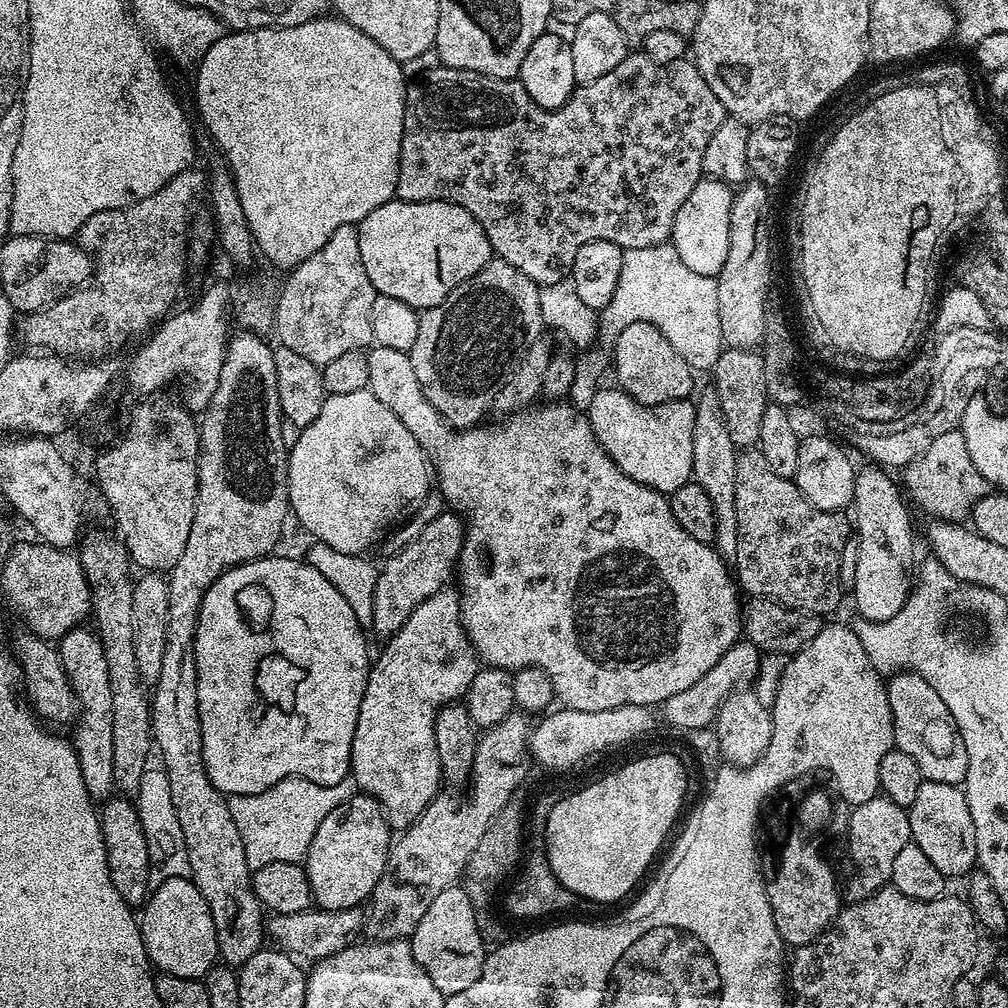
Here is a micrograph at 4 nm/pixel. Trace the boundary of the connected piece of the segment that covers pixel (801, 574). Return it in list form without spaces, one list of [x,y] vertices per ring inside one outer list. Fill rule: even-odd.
[[[753,446],[745,448],[737,455],[736,458],[736,485],[734,486],[735,499],[737,507],[738,520],[738,546],[737,554],[734,559],[734,576],[738,581],[739,587],[743,589],[749,597],[759,598],[762,600],[777,600],[779,604],[785,604],[790,610],[799,610],[810,612],[814,616],[821,618],[827,617],[827,612],[832,612],[840,604],[840,591],[842,585],[840,582],[840,563],[842,562],[842,550],[846,550],[846,542],[850,535],[850,520],[844,517],[843,511],[827,512],[818,510],[805,496],[800,493],[795,479],[787,480],[778,474],[774,474],[774,469],[766,463],[766,458],[762,458],[759,447]]]

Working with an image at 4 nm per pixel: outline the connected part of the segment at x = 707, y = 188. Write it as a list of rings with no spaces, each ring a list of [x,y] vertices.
[[[701,178],[694,190],[690,190],[690,196],[686,198],[686,202],[682,202],[682,210],[678,210],[674,218],[670,243],[678,250],[678,258],[682,258],[682,262],[686,262],[686,266],[690,266],[694,274],[720,275],[730,242],[733,195],[733,189],[720,180]]]

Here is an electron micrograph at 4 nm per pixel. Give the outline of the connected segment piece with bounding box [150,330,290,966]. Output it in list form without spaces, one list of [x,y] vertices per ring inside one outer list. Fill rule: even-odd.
[[[240,330],[237,336],[235,333],[229,339],[228,347],[224,350],[224,361],[222,362],[222,370],[216,383],[216,389],[198,420],[200,453],[196,456],[198,498],[196,499],[194,526],[190,526],[190,539],[186,541],[186,550],[182,550],[182,558],[178,558],[178,562],[166,576],[168,593],[170,594],[170,610],[168,611],[168,621],[166,622],[166,654],[162,654],[162,674],[158,674],[154,691],[150,696],[154,748],[158,756],[160,752],[161,758],[164,759],[162,767],[165,774],[170,778],[170,798],[174,801],[174,811],[178,814],[178,823],[182,825],[182,838],[186,838],[186,854],[190,858],[190,879],[198,886],[202,898],[206,898],[206,906],[210,906],[210,914],[214,918],[214,934],[220,951],[219,959],[229,966],[239,966],[246,963],[254,953],[265,947],[266,912],[261,905],[260,899],[256,896],[256,891],[252,889],[252,876],[246,862],[246,849],[242,847],[242,834],[238,834],[238,826],[234,826],[234,818],[230,818],[230,806],[227,799],[224,793],[219,792],[213,786],[206,774],[204,755],[202,754],[202,726],[198,718],[198,670],[196,669],[196,655],[194,654],[194,638],[196,637],[196,623],[200,613],[200,603],[206,594],[206,590],[210,590],[212,583],[226,570],[251,560],[259,560],[261,556],[269,555],[275,549],[272,547],[280,540],[280,531],[284,528],[284,519],[289,519],[290,516],[288,507],[288,458],[280,437],[282,417],[280,415],[280,403],[278,402],[278,382],[276,381],[276,371],[274,370],[274,348],[273,345],[268,345],[263,340],[264,338],[263,335],[255,332]]]

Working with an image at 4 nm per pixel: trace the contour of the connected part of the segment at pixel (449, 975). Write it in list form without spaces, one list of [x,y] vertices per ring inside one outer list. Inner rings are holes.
[[[453,886],[442,890],[442,894],[430,902],[426,914],[422,914],[422,922],[418,922],[412,931],[410,943],[418,966],[430,974],[430,982],[438,986],[444,997],[462,994],[462,990],[478,982],[484,969],[486,945],[484,933],[480,930],[478,909],[470,902],[467,887]]]

